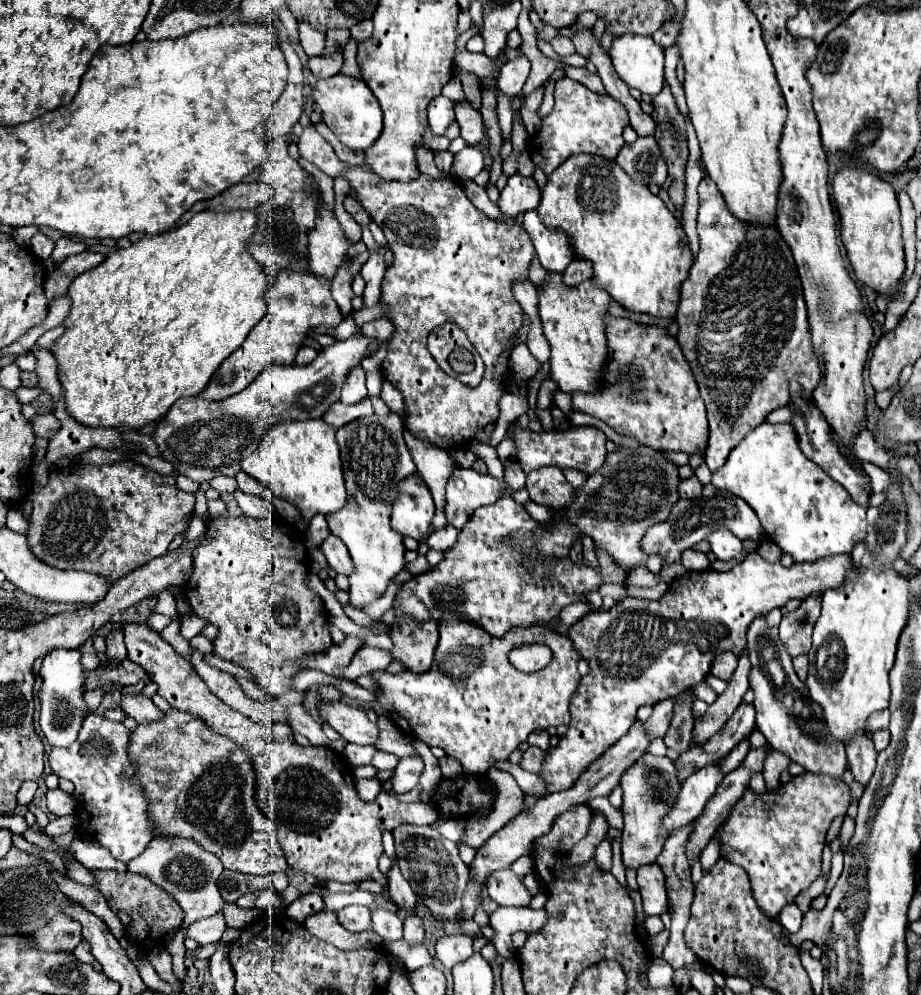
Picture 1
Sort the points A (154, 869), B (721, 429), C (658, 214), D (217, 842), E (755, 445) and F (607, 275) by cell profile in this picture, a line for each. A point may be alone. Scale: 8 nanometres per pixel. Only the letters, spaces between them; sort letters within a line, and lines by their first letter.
A
B
C F
D
E

